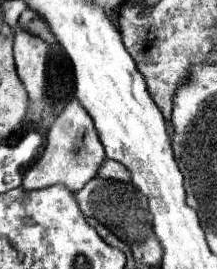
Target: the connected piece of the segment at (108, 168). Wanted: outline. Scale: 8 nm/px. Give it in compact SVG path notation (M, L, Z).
M106 159L98 171L98 177L104 179L118 179L118 181L130 181L130 171L126 171L122 167L122 163L114 163L110 159Z

